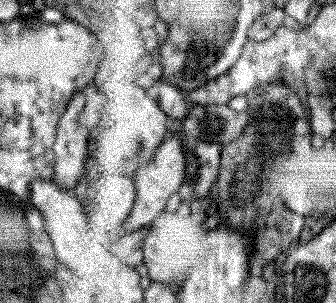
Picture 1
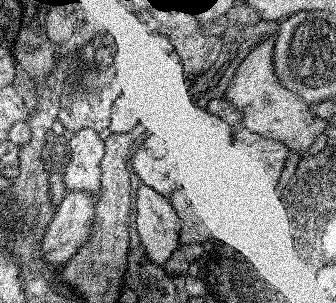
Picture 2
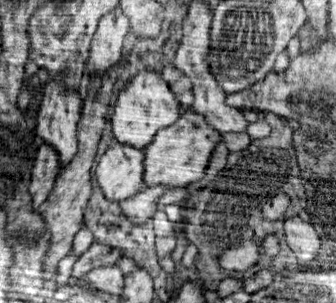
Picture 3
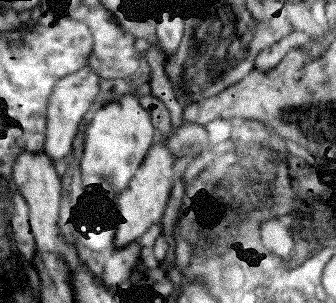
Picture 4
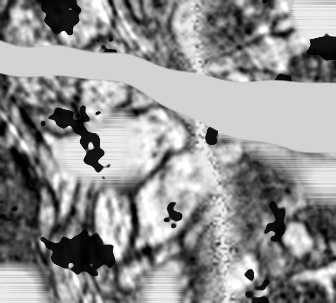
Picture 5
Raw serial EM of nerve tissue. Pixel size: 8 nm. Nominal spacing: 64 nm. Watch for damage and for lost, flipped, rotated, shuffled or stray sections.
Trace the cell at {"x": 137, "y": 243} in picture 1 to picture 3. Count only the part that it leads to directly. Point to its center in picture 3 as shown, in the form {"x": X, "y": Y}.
{"x": 141, "y": 209}

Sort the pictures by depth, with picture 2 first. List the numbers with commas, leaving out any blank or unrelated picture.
2, 3, 5, 4, 1

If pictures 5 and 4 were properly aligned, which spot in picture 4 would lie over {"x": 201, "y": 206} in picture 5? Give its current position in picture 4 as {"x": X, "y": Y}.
{"x": 173, "y": 197}

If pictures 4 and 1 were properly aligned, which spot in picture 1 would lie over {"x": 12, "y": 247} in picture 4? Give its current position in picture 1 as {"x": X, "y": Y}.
{"x": 33, "y": 253}

